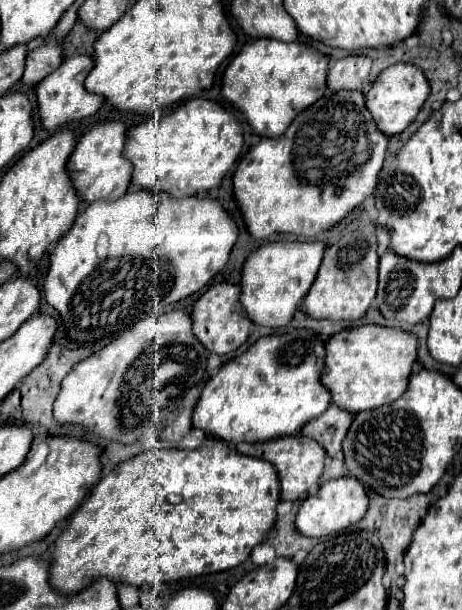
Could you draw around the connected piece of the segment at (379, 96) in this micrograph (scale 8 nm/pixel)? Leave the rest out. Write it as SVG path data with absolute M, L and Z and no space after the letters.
M394 64L392 68L386 68L376 78L372 88L366 92L366 108L370 110L372 118L376 120L378 130L384 136L396 136L404 132L408 124L418 116L428 94L430 94L430 86L422 70L418 70L414 64Z

